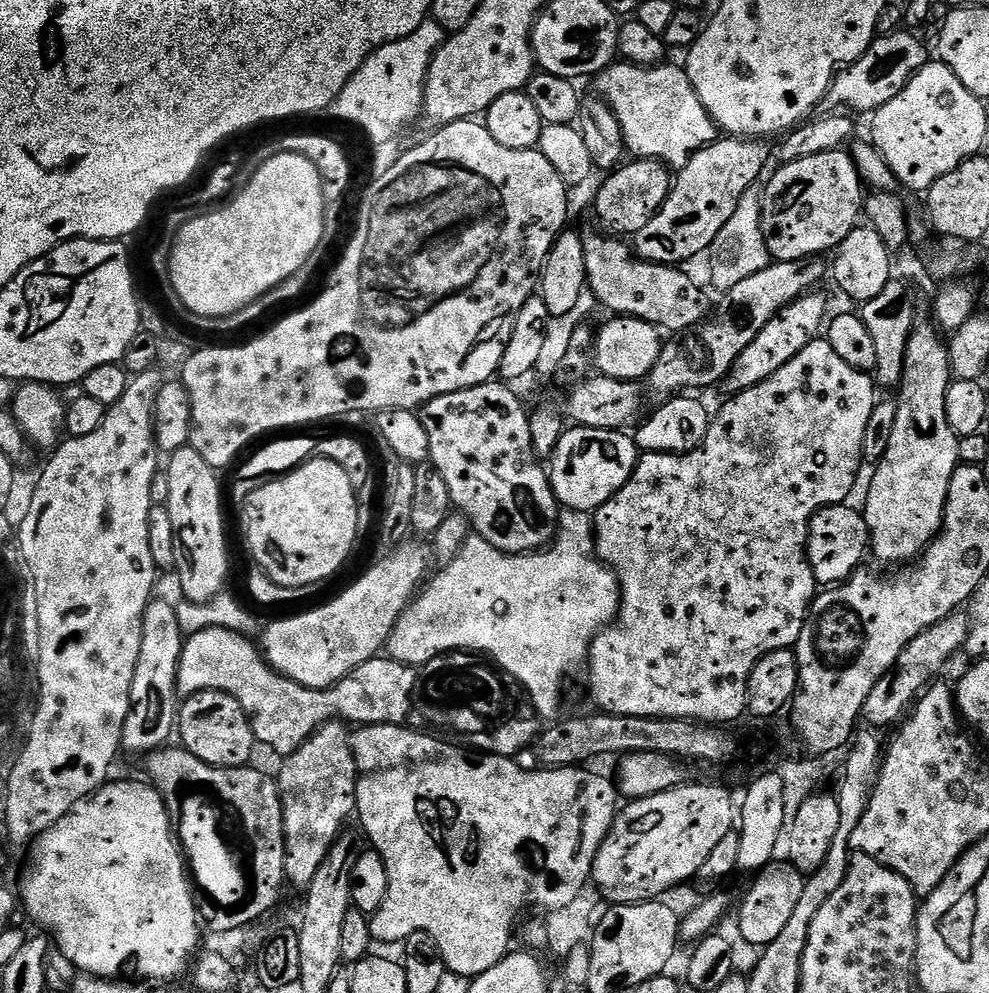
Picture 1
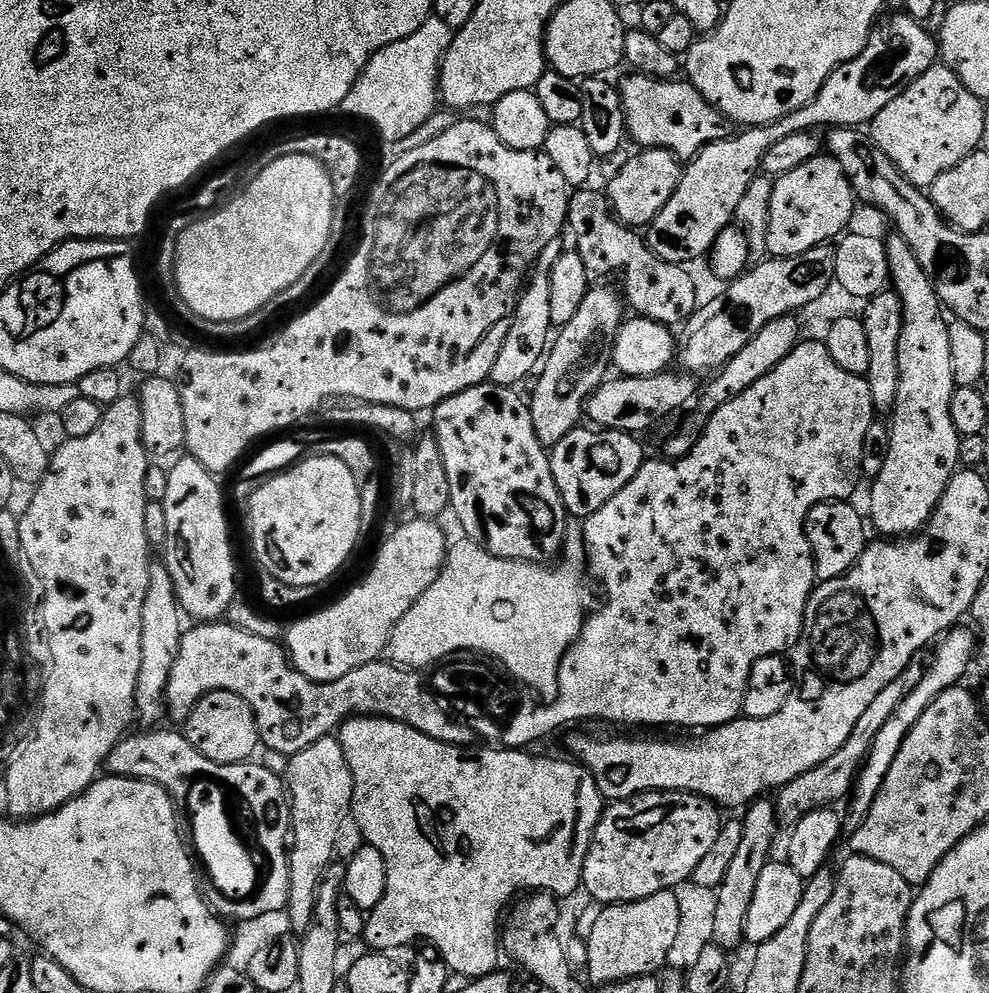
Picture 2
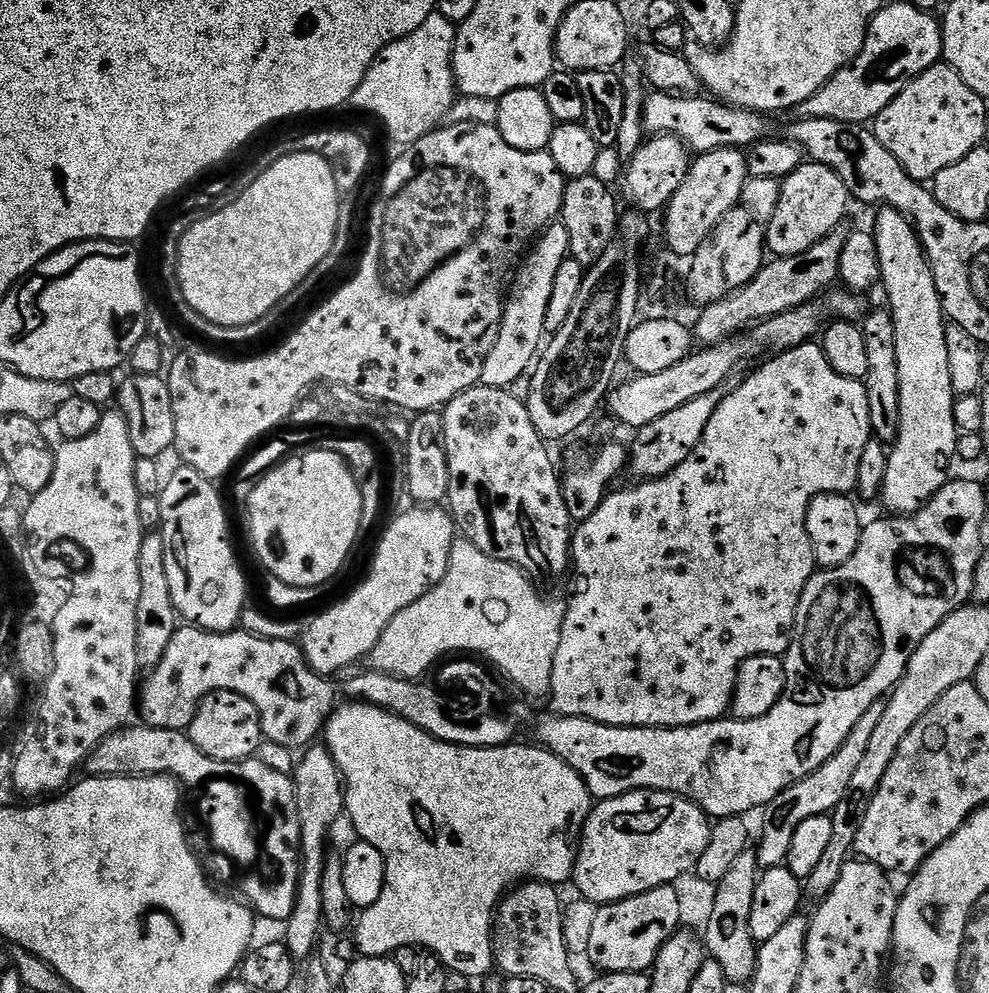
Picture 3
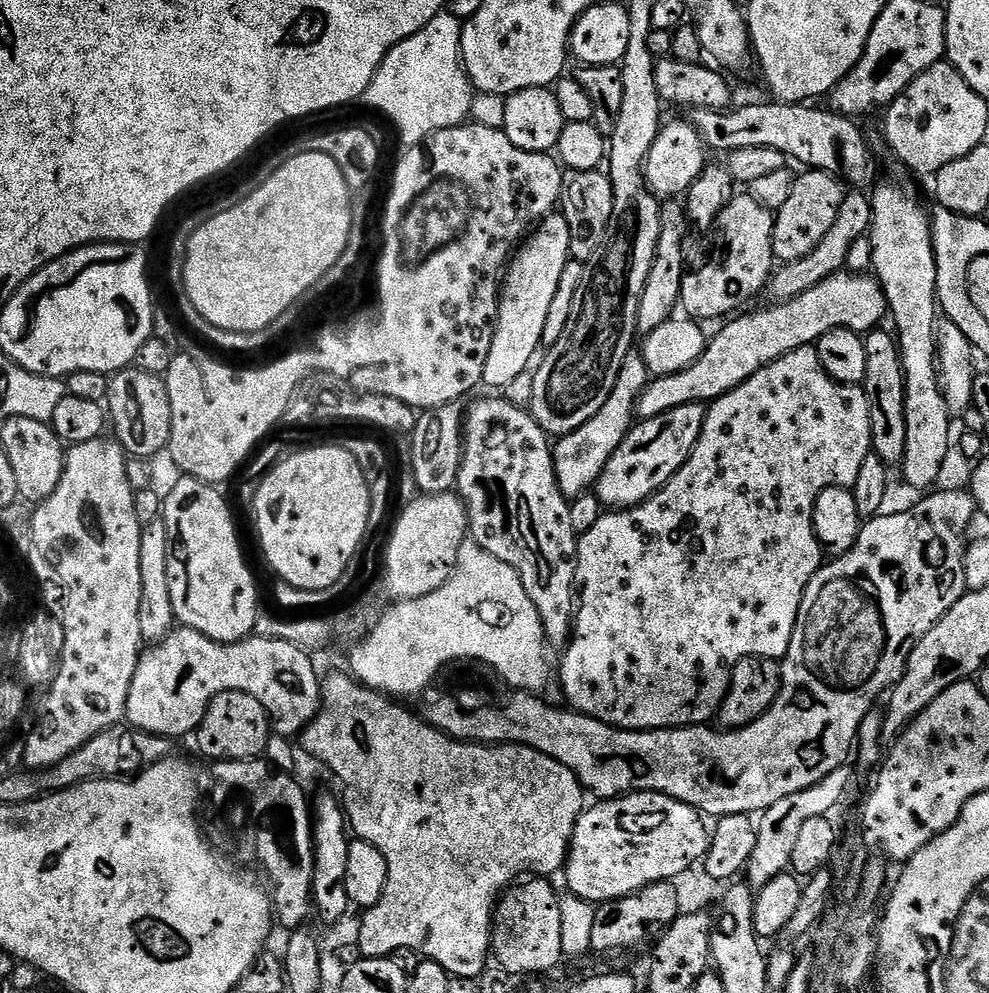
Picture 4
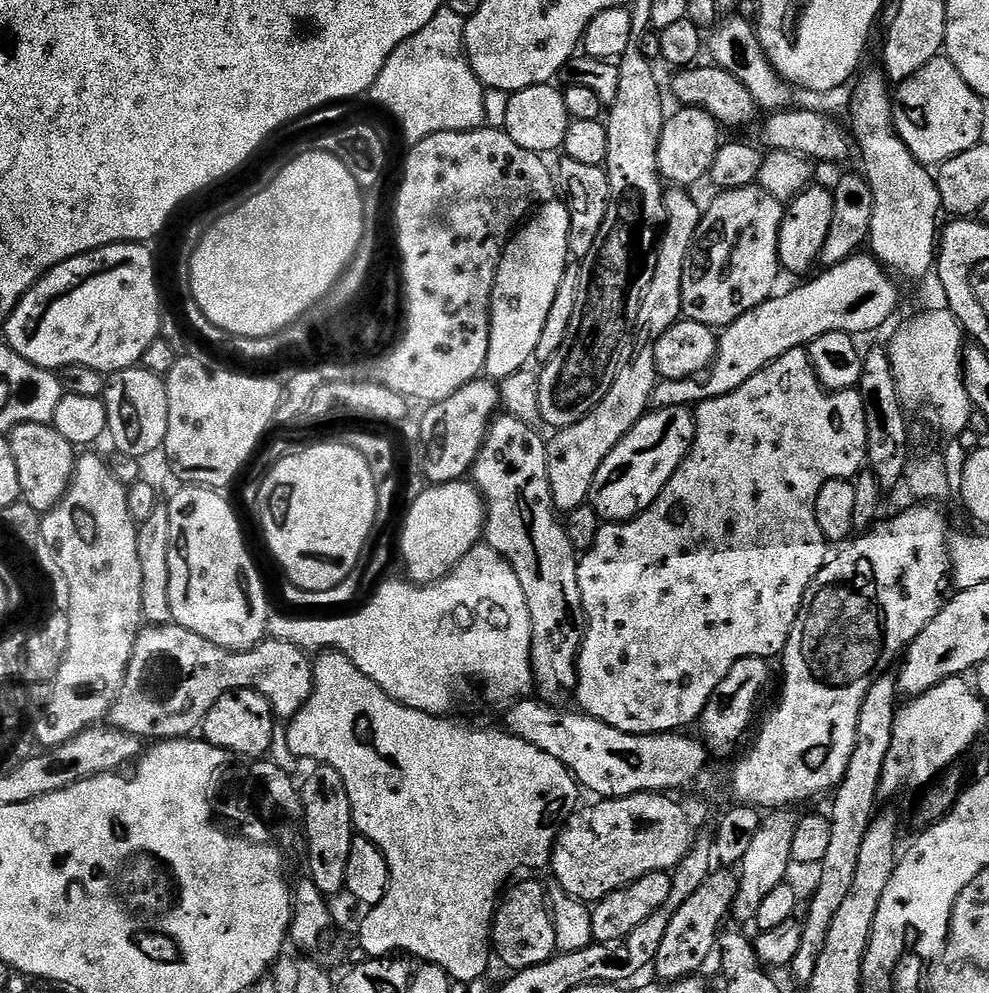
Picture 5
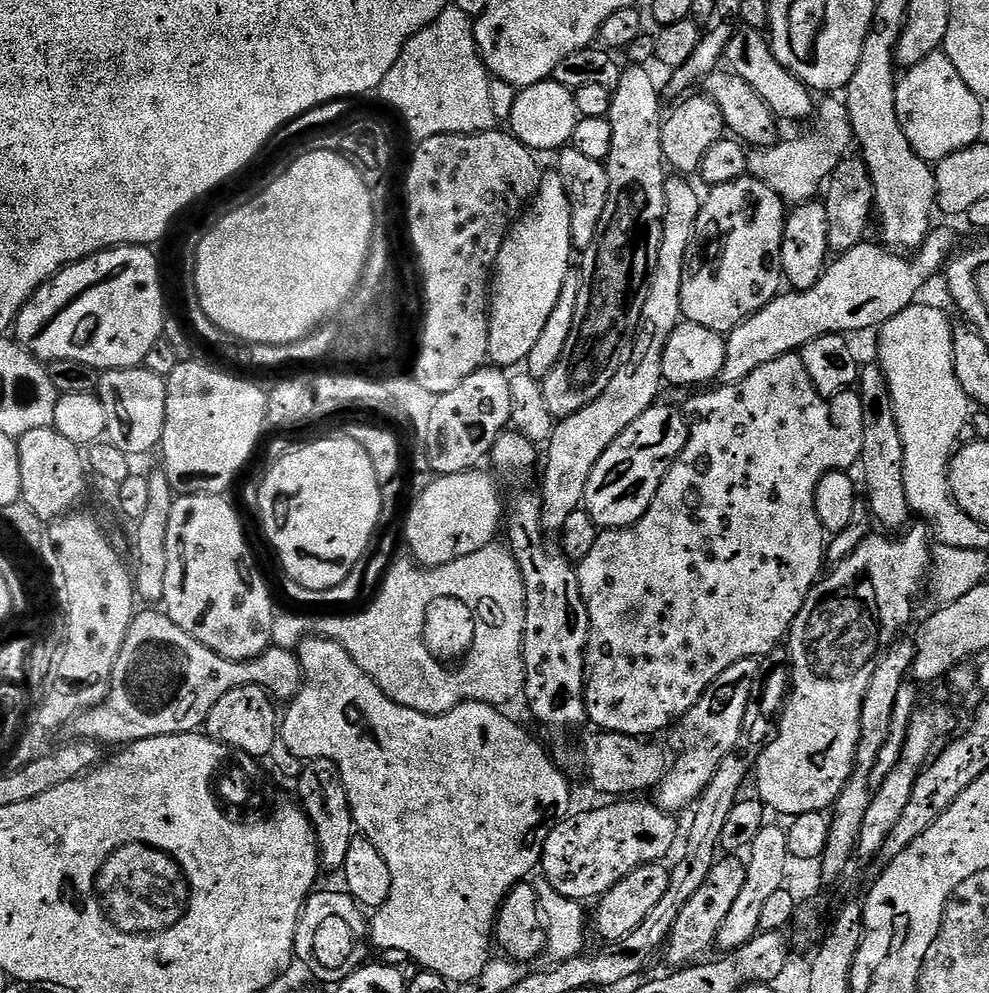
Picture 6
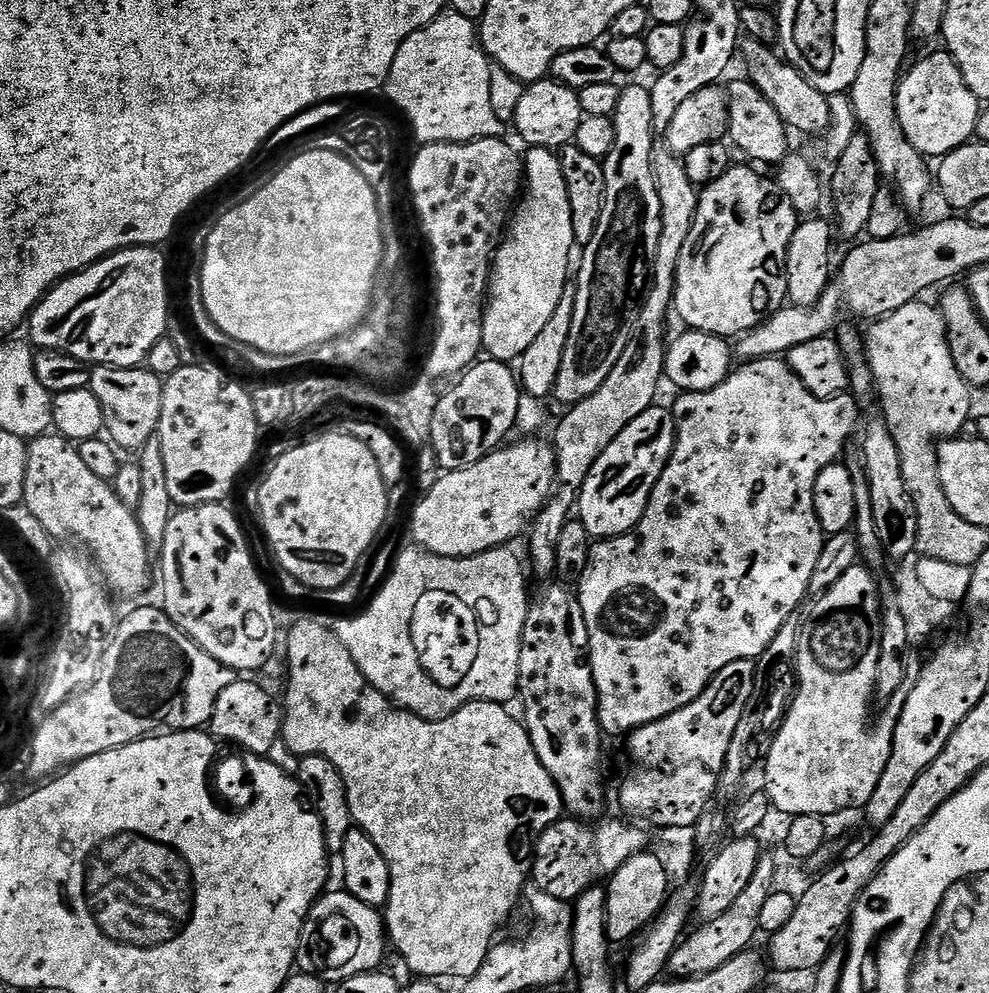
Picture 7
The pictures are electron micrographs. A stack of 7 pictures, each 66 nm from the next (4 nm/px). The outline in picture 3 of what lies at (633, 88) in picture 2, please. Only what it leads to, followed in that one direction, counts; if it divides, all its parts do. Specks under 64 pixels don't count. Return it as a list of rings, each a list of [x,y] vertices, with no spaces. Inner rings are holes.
[[[653,91],[644,102],[644,126],[649,133],[676,136],[693,153],[701,154],[723,148],[747,150],[769,135],[772,124],[762,112],[733,108],[715,98],[703,100],[700,94],[673,94]]]

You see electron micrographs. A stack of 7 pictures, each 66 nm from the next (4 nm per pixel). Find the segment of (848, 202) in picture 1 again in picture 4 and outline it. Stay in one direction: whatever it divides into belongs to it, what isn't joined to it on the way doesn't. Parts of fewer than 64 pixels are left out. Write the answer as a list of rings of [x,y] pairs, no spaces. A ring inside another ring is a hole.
[[[804,170],[801,172],[801,176],[797,175],[793,179],[790,198],[786,198],[786,202],[774,216],[772,254],[780,262],[806,258],[806,254],[810,254],[810,250],[814,250],[814,246],[818,246],[818,242],[822,242],[822,238],[826,238],[826,230],[830,230],[830,226],[834,226],[834,218],[838,218],[838,206],[842,206],[842,198],[846,194],[845,185],[828,172],[819,170]]]

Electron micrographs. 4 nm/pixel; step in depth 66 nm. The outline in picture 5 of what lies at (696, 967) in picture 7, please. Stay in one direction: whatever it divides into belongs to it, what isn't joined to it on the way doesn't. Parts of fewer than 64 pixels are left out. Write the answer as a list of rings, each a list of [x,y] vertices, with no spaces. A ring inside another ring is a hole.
[[[772,810],[761,819],[758,834],[754,834],[754,843],[746,850],[746,858],[738,865],[740,885],[736,891],[734,916],[740,920],[755,921],[758,906],[774,890],[774,886],[785,883],[787,866],[792,862],[792,846],[796,829],[797,813],[792,810]]]

